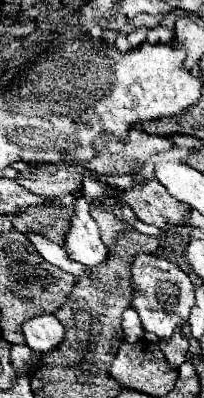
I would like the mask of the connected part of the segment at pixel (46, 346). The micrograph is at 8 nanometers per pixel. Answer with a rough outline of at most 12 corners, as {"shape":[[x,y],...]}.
{"shape":[[38,315],[22,325],[32,351],[32,373],[44,355],[64,341],[54,315]]}

